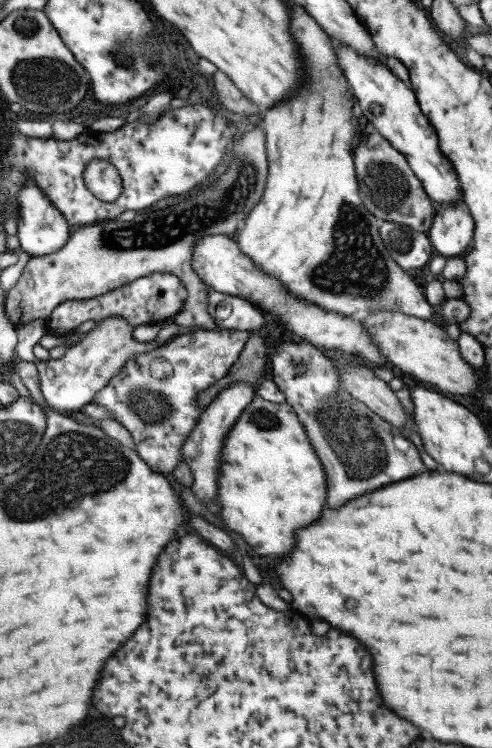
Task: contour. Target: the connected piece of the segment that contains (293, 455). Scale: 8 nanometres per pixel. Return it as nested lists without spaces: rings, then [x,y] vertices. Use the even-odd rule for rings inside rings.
[[[254,395],[254,398],[250,401],[250,404],[246,405],[246,408],[242,410],[242,414],[238,417],[238,420],[234,423],[234,426],[231,426],[231,429],[228,431],[228,436],[224,440],[222,445],[222,460],[219,461],[219,474],[221,474],[217,480],[218,490],[218,506],[222,508],[220,510],[220,516],[226,524],[226,528],[238,532],[246,544],[252,546],[252,550],[256,554],[264,554],[264,556],[282,556],[282,554],[288,554],[290,548],[294,546],[294,530],[302,528],[302,526],[308,526],[310,522],[318,520],[320,518],[320,512],[324,508],[324,498],[326,498],[326,473],[325,468],[322,466],[321,460],[318,458],[316,449],[314,449],[313,444],[310,444],[309,437],[306,434],[305,428],[302,426],[301,420],[298,420],[296,413],[293,411],[293,408],[286,402],[278,404],[275,402],[270,402],[269,400],[264,400],[261,396]]]

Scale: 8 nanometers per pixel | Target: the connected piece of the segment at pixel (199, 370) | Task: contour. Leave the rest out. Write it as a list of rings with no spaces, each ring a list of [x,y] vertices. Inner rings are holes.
[[[219,327],[218,330],[203,329],[194,334],[174,336],[162,346],[154,346],[147,354],[138,354],[127,360],[120,372],[108,381],[106,387],[96,393],[92,402],[106,406],[114,420],[127,428],[141,460],[158,473],[171,473],[179,462],[184,461],[184,439],[187,439],[189,432],[195,429],[195,424],[204,412],[196,406],[198,394],[229,374],[230,367],[245,348],[250,334],[256,334],[256,330],[251,333]]]

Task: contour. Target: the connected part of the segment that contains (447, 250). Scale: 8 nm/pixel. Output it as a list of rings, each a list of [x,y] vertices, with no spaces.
[[[464,200],[442,204],[427,232],[434,250],[444,257],[463,257],[470,249],[475,220]]]

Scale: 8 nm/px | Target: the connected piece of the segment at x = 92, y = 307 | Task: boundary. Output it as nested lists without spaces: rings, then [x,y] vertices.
[[[155,272],[150,276],[142,276],[120,288],[115,288],[106,294],[88,300],[69,300],[59,304],[50,317],[46,319],[48,333],[65,337],[88,320],[100,321],[110,316],[120,316],[132,326],[154,325],[165,323],[182,311],[185,300],[188,298],[184,283],[172,273]]]

